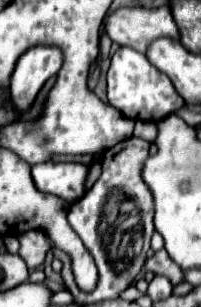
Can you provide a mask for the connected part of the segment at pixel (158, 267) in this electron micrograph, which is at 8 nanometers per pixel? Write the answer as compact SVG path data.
M166 250L156 252L154 256L148 258L148 260L144 262L144 268L142 268L141 272L136 277L134 284L142 279L146 272L153 272L155 275L166 276L173 287L179 285L183 281L182 269L168 256Z

